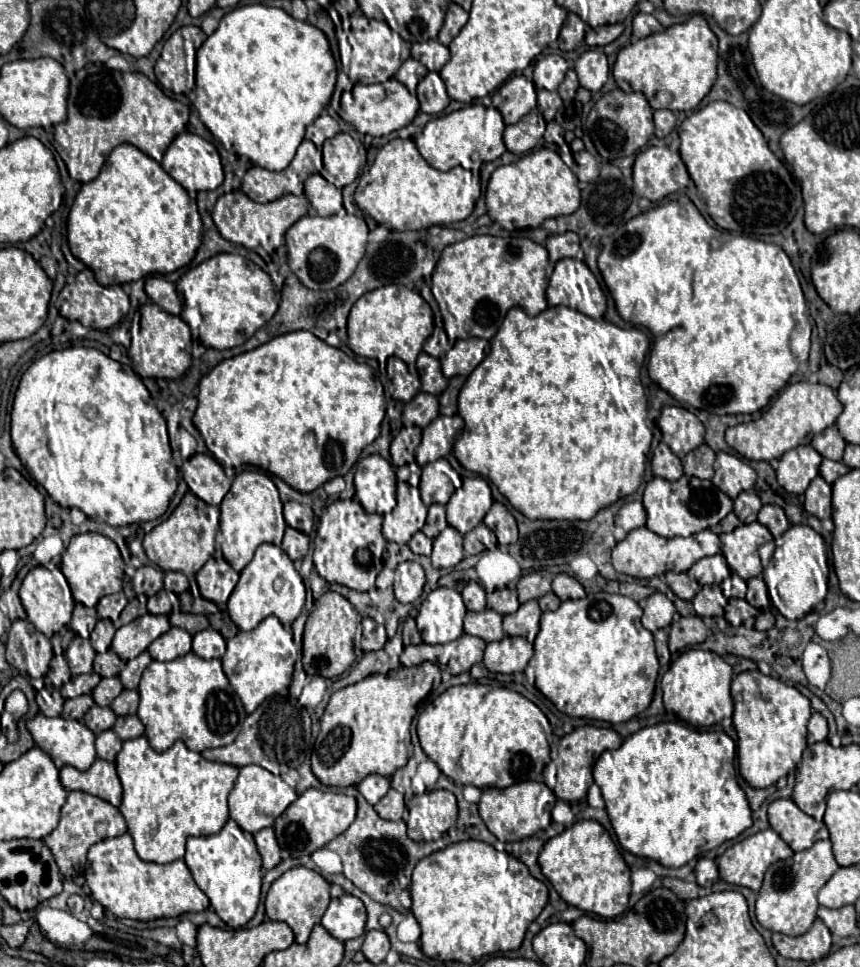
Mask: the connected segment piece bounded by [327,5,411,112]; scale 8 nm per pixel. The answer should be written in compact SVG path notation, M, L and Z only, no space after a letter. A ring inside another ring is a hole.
M332 5L327 8L327 13L335 26L342 70L348 75L339 72L337 76L335 89L330 100L330 107L337 112L340 109L343 92L351 90L353 83L383 83L383 81L391 79L397 73L399 65L409 57L411 44L405 43L400 35L391 31L385 21L369 19L365 15L353 15L353 17L342 20Z

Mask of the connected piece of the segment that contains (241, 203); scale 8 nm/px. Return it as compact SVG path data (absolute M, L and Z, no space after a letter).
M231 191L217 199L215 209L213 209L213 221L219 229L219 233L227 241L255 251L265 261L267 254L273 253L277 247L281 247L285 243L287 229L297 219L307 215L307 209L309 209L309 201L303 195L301 197L285 195L271 203L255 203L243 191Z

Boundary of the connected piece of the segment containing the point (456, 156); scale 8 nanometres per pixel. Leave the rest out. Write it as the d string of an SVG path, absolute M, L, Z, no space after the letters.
M473 103L449 115L431 119L415 143L423 159L439 171L449 171L453 167L479 171L483 163L495 161L507 151L503 143L503 129L505 129L503 117L495 107Z

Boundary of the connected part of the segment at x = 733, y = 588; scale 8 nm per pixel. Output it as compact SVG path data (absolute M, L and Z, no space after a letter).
M732 573L720 584L723 595L727 599L744 599L747 592L747 583L736 573Z

